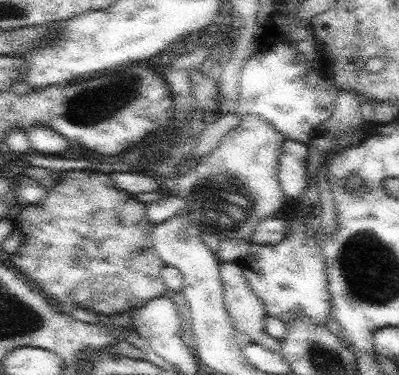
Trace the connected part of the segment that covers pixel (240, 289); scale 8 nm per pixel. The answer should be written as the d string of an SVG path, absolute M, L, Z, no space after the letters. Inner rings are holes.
M221 261L221 277L224 302L239 337L247 334L253 343L279 352L282 340L266 332L265 319L268 313L265 304L248 284L244 267L238 261Z

